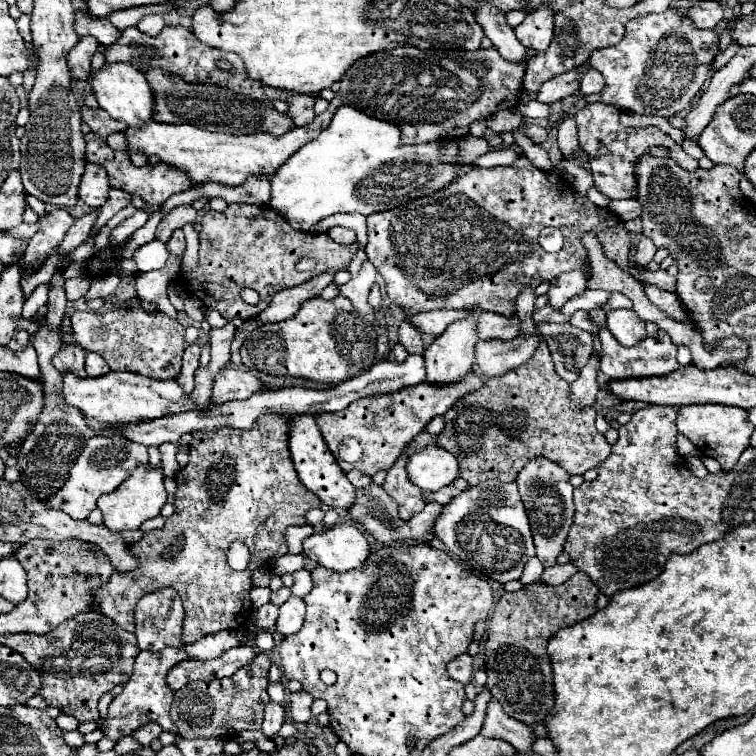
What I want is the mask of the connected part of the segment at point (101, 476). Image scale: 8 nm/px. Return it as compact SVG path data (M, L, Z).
M110 436L110 438L90 438L86 442L86 448L78 456L76 464L70 470L70 476L66 484L46 502L48 508L64 508L66 514L72 518L86 518L96 508L96 498L112 492L120 482L124 482L134 468L144 466L148 468L148 448L140 446L136 442L130 442L126 436Z

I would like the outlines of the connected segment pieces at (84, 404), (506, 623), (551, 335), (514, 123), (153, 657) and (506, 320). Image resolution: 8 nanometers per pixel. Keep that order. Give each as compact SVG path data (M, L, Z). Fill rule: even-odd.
M108 372L98 378L78 378L76 374L62 374L62 398L68 406L78 408L86 418L102 424L136 422L144 418L160 418L184 410L206 410L206 406L192 404L190 396L182 392L176 380L152 380L134 372Z
M576 572L570 580L566 580L560 586L550 586L550 584L528 584L522 590L514 592L514 594L502 594L500 600L494 606L494 614L490 618L490 628L486 634L486 644L484 644L484 670L488 674L488 682L486 688L492 692L492 696L502 704L504 712L524 724L540 724L548 712L552 712L554 708L554 688L552 688L552 666L550 666L550 658L546 654L546 638L550 638L552 634L556 634L562 626L570 626L574 622L586 620L588 616L596 614L598 606L596 606L596 594L598 594L598 586L594 586L594 582L590 582L590 578L586 578L586 574ZM536 634L544 636L544 646L542 644L534 644L532 638Z
M538 324L538 332L544 334L556 372L566 380L574 382L592 354L594 336L572 324Z
M516 108L500 110L492 118L488 118L488 128L492 128L494 132L512 132L520 128L520 124L521 114Z
M166 648L166 650L160 650L160 652L140 652L136 656L130 680L124 684L124 690L112 700L108 716L98 722L98 726L104 728L104 736L110 738L110 740L120 740L122 736L132 734L144 722L152 722L154 720L152 716L168 714L174 692L166 684L166 674L174 664L178 664L182 660L186 660L186 654L176 650L176 648Z
M486 312L486 314L480 316L478 336L480 336L480 340L490 340L490 338L510 340L510 338L516 338L516 336L520 336L520 318L518 318L518 314L504 316L504 314Z

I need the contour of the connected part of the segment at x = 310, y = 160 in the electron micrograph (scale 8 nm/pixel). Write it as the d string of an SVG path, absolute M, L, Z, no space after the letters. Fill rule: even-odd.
M340 106L332 116L332 122L326 130L318 134L312 142L302 146L290 160L278 168L272 176L272 200L270 206L288 222L292 228L308 232L312 224L318 220L338 214L338 212L360 212L364 216L372 212L382 212L388 208L402 206L414 198L422 198L426 194L434 194L446 184L450 184L458 174L470 170L472 166L462 166L456 160L442 162L446 150L446 142L426 142L426 144L402 144L400 126L372 118L352 106Z

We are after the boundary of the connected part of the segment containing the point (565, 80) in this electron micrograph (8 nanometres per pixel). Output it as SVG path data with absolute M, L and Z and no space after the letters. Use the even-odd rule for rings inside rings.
M588 64L580 66L578 70L572 70L572 72L550 78L536 92L536 100L542 102L542 104L554 104L554 102L560 102L562 98L568 98L570 94L574 94L580 88L578 82L580 82L582 72L586 72L586 68L588 68Z

